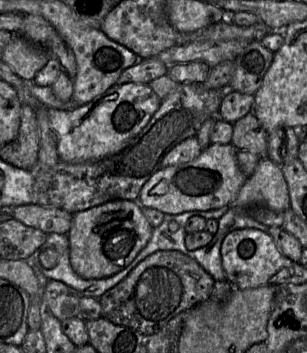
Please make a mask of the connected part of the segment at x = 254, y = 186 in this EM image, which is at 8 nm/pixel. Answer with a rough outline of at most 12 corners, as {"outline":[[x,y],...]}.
{"outline":[[261,157],[233,205],[290,208],[282,166]]}

